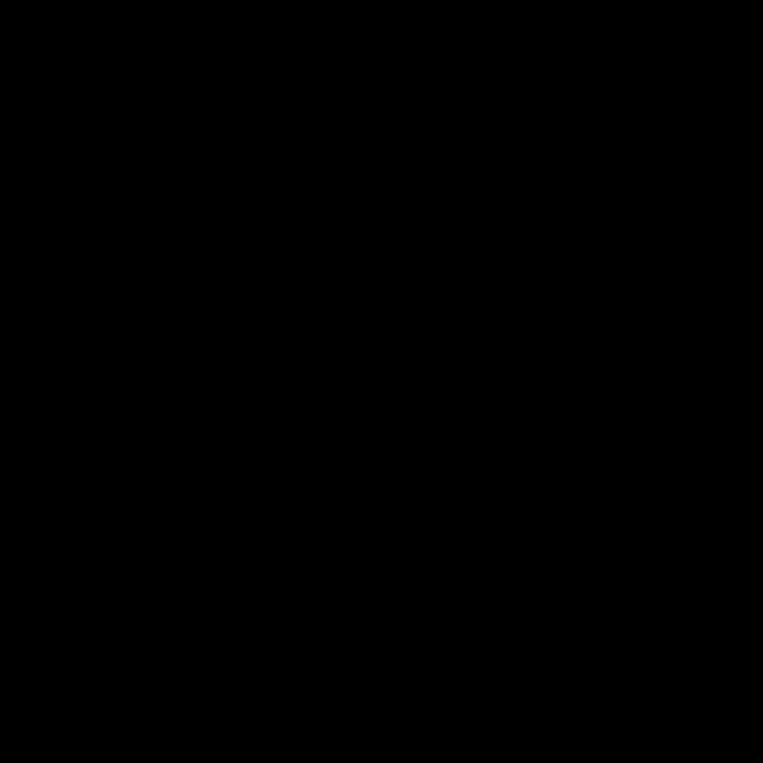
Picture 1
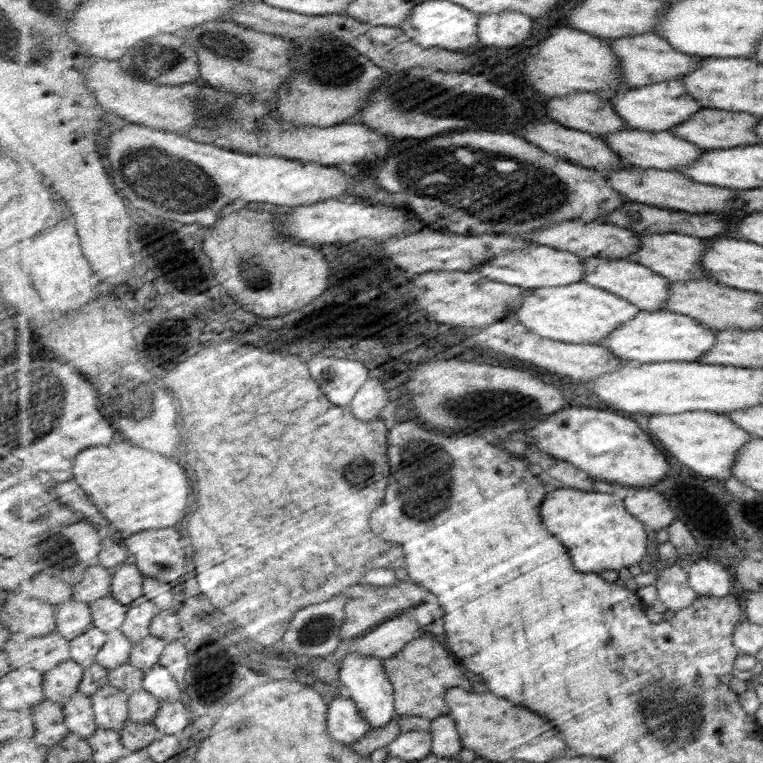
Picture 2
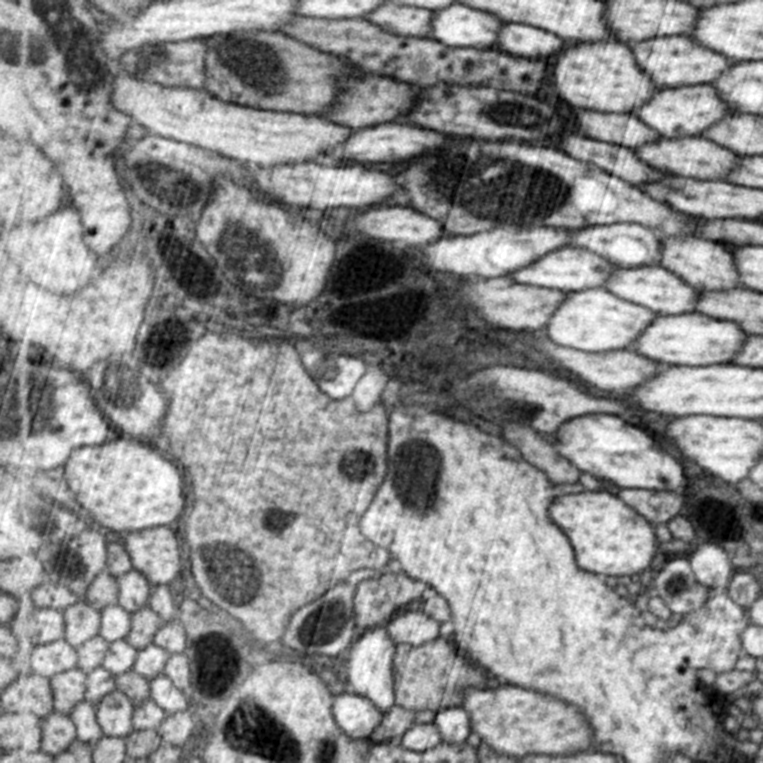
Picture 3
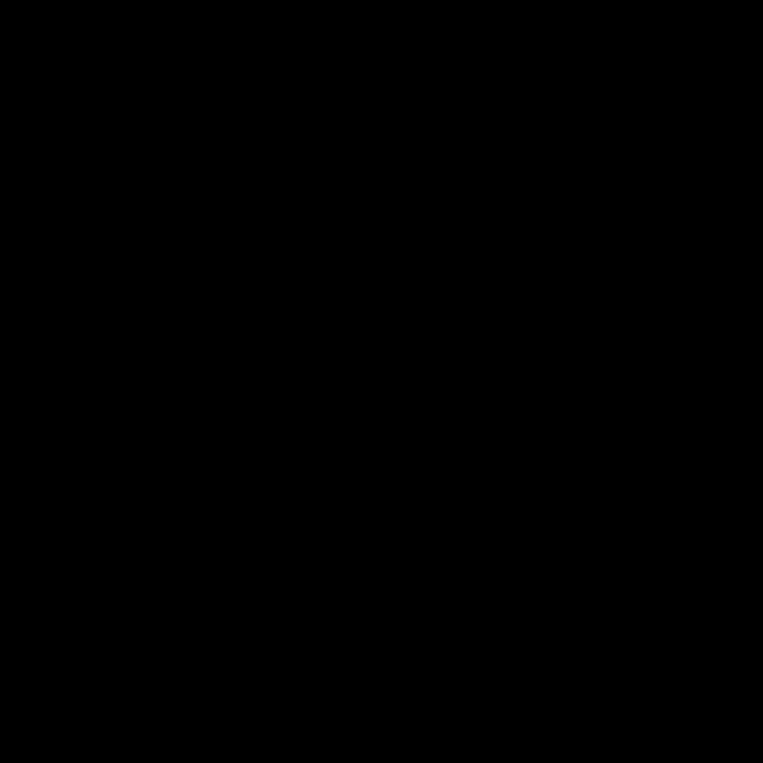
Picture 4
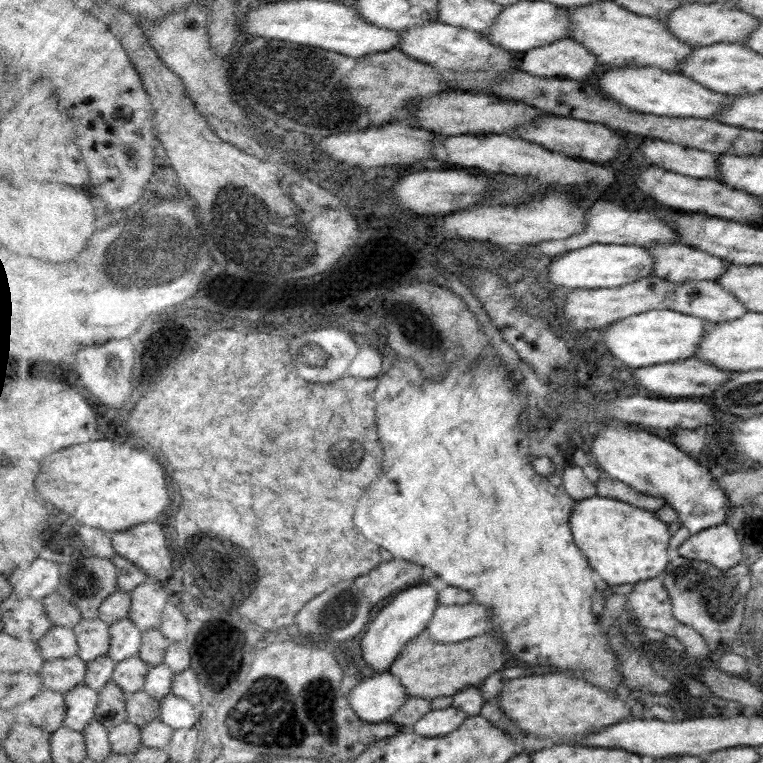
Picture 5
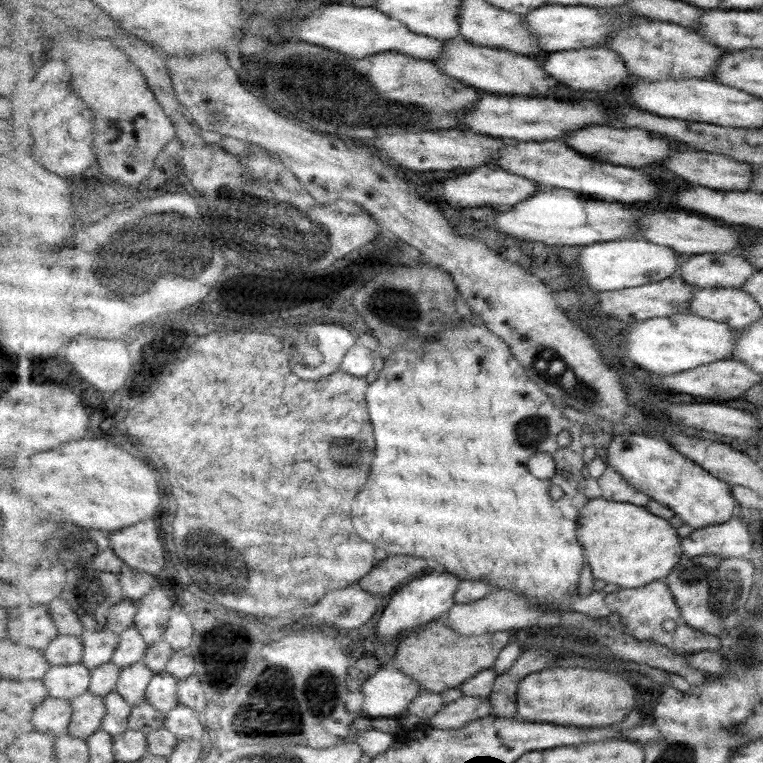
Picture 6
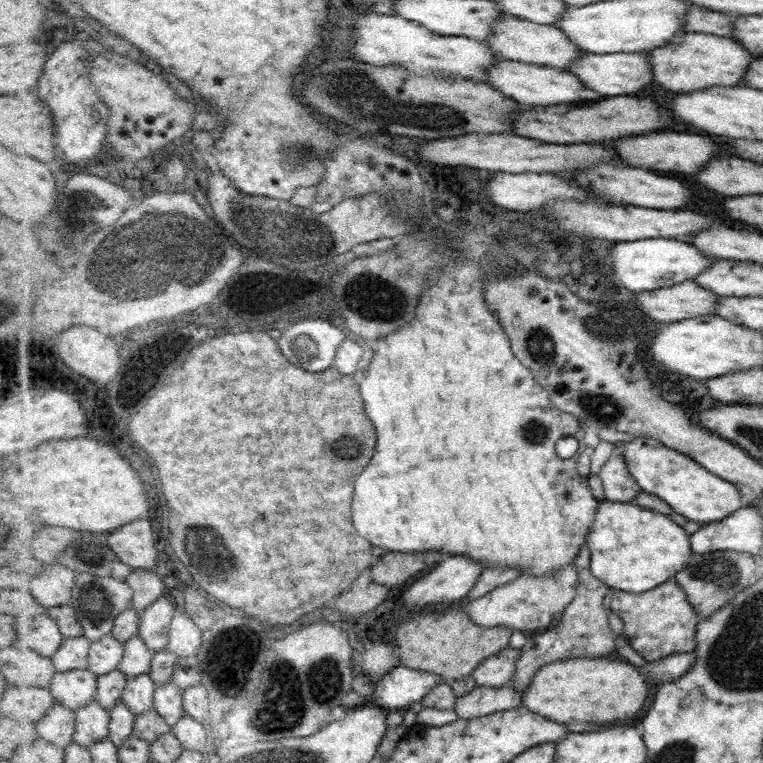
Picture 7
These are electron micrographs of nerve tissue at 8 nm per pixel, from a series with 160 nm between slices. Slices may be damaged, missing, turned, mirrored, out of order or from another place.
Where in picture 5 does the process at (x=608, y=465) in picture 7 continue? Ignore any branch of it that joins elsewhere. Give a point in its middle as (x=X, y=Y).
(x=608, y=486)

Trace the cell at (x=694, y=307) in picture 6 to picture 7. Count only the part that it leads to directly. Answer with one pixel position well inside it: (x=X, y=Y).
(x=760, y=314)

